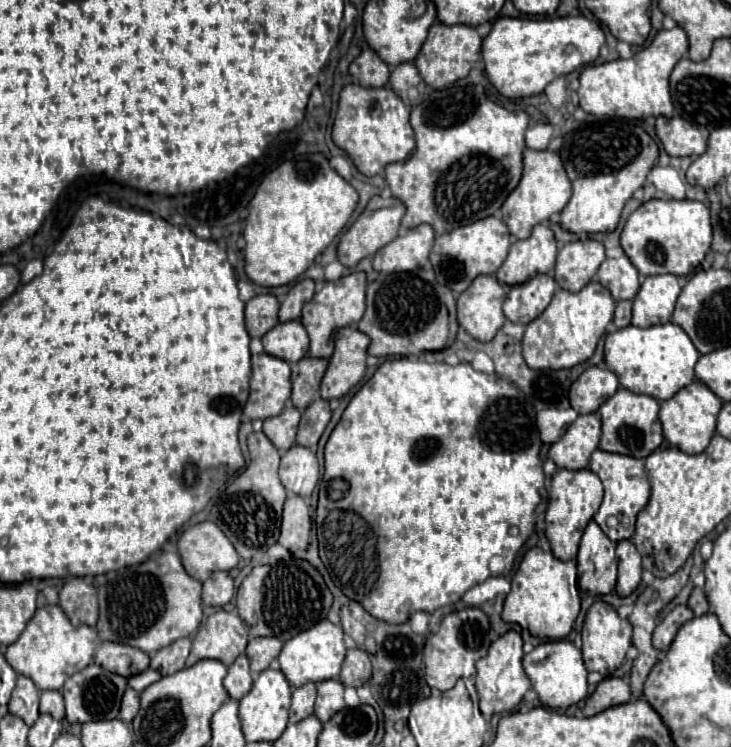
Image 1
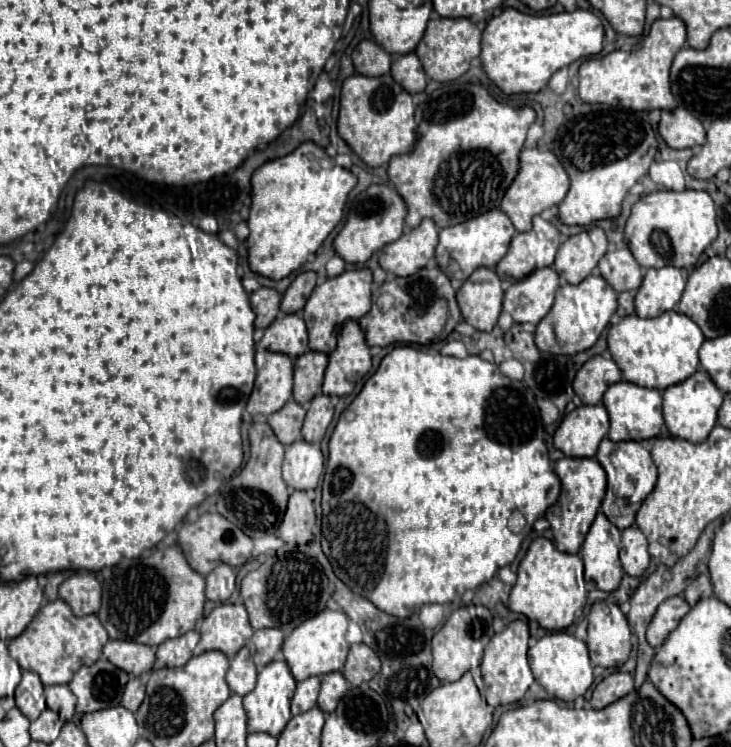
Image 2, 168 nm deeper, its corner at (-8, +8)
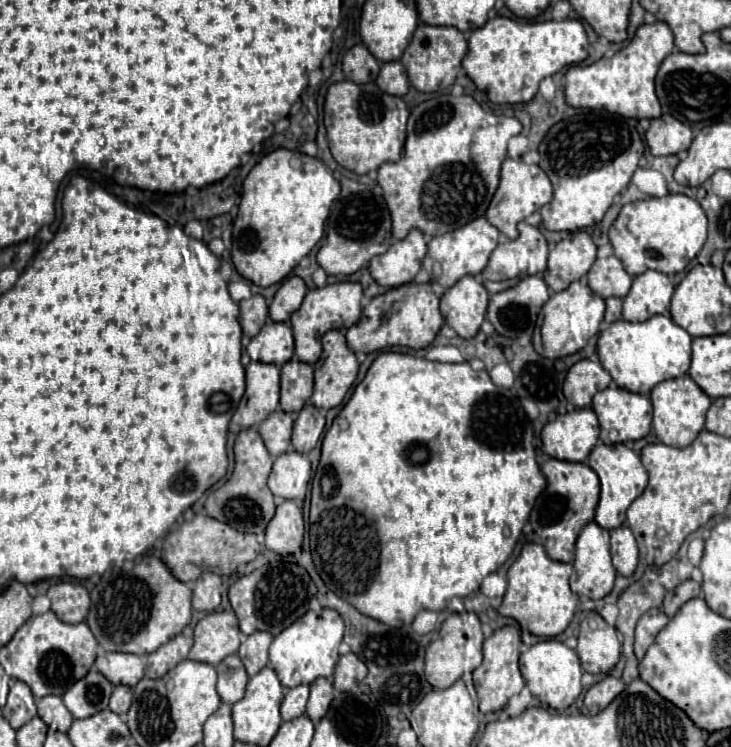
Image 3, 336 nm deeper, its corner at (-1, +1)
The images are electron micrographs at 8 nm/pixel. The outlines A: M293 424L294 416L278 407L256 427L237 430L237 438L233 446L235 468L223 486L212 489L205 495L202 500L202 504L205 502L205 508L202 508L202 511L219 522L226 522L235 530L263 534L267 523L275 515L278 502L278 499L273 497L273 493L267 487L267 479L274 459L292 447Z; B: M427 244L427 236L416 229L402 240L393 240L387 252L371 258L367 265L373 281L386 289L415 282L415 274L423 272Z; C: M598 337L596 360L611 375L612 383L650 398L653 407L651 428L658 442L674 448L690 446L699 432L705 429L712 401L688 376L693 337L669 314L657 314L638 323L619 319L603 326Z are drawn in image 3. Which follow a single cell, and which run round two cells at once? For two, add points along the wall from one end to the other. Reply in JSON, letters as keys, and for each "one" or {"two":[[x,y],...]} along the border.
{"A":{"two":[[256,427],[266,450],[274,458]]},"B":"one","C":{"two":[[687,375],[664,379],[649,395]]}}

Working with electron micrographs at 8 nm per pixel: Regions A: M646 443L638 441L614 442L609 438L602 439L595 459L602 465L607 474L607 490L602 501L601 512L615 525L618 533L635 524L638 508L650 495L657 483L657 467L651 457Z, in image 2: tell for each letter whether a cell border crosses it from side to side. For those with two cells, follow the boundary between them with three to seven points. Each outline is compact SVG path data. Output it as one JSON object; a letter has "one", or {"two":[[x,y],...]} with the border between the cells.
{"A":"one"}

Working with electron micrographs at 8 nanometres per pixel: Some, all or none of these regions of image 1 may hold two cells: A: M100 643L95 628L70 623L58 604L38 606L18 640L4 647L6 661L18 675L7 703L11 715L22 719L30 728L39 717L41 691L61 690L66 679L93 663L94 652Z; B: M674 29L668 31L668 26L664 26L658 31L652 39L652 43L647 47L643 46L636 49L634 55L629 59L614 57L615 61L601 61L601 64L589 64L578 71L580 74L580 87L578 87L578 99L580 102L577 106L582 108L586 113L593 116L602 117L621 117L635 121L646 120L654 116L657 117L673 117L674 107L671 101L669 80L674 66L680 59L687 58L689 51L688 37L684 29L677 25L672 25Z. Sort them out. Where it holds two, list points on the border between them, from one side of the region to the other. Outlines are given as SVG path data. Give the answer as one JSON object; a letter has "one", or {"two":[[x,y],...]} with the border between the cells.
{"A":{"two":[[18,675],[23,674],[27,676],[41,690]]},"B":"one"}

